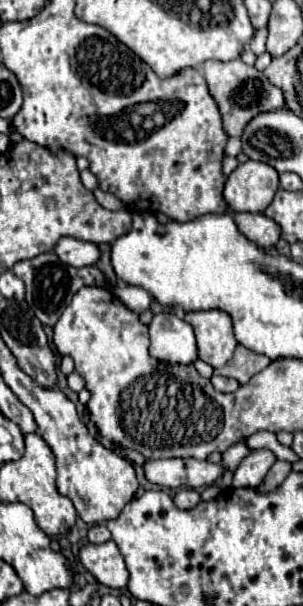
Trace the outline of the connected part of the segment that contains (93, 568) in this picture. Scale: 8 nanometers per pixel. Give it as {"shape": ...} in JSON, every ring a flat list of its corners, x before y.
{"shape":[[105,541,101,545,83,545,79,549,79,561,99,583,107,587,121,589,129,581,129,571,113,541]]}

